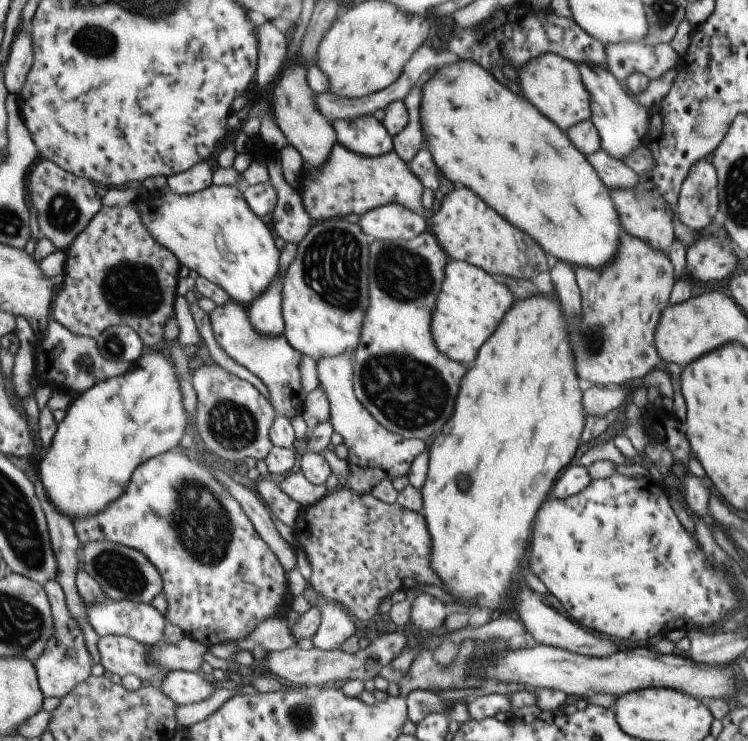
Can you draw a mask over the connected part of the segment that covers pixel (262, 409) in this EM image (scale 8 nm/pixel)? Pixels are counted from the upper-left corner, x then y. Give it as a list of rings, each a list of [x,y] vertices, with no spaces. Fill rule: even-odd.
[[[201,365],[191,372],[191,386],[197,397],[197,432],[204,449],[226,461],[235,463],[245,458],[263,459],[271,450],[268,431],[275,413],[267,398],[263,397],[249,382],[238,379],[217,366]]]

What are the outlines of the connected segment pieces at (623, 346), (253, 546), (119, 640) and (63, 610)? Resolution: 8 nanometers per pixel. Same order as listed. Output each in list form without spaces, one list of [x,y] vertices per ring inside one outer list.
[[[623,234],[621,240],[623,242],[619,246],[615,262],[611,262],[607,268],[597,272],[589,268],[575,270],[575,280],[581,292],[581,314],[577,318],[577,326],[571,326],[569,322],[567,342],[571,346],[575,362],[575,376],[579,380],[587,380],[601,387],[638,383],[659,364],[659,356],[655,354],[653,346],[653,334],[659,322],[659,314],[667,306],[667,298],[673,286],[672,267],[665,253],[651,250],[647,244],[629,234]]]
[[[180,445],[175,446],[172,450],[149,458],[146,462],[139,464],[133,470],[130,482],[127,484],[126,490],[115,501],[112,501],[106,509],[90,517],[77,517],[72,526],[78,539],[82,545],[89,542],[108,541],[118,543],[122,546],[131,548],[143,554],[151,565],[157,570],[162,579],[162,592],[167,600],[167,611],[163,615],[164,620],[171,625],[177,626],[186,637],[193,641],[199,642],[201,645],[213,645],[218,643],[231,643],[245,639],[259,624],[272,617],[277,613],[285,614],[288,618],[291,611],[287,606],[282,604],[285,594],[289,594],[286,589],[286,573],[282,565],[277,561],[274,553],[266,546],[266,543],[257,535],[254,527],[251,525],[250,519],[241,509],[241,506],[230,496],[230,493],[214,478],[214,476],[199,462],[193,458],[187,458],[183,454]]]
[[[102,635],[96,641],[99,663],[104,670],[117,676],[136,675],[140,680],[150,680],[157,685],[167,674],[162,669],[150,664],[146,658],[146,648],[127,636]]]
[[[52,579],[41,586],[45,590],[46,598],[50,603],[52,634],[50,638],[47,638],[45,647],[40,656],[34,661],[33,666],[42,697],[61,699],[79,682],[90,676],[90,668],[93,663],[84,642],[83,632],[77,622],[69,615],[59,584],[55,579]]]

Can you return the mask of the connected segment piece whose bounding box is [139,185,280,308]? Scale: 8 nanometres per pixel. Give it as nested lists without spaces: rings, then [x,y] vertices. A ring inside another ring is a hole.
[[[210,185],[206,190],[196,194],[177,195],[167,188],[160,191],[159,196],[151,202],[151,208],[144,207],[141,202],[140,218],[148,229],[152,238],[160,245],[165,246],[175,256],[181,267],[193,270],[202,278],[219,286],[229,300],[248,308],[261,294],[267,291],[267,286],[279,276],[280,251],[275,248],[275,240],[269,228],[249,211],[243,201],[242,192],[235,185]]]

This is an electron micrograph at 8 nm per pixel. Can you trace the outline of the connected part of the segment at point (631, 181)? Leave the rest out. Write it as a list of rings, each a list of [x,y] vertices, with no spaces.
[[[597,150],[594,154],[587,156],[587,160],[593,164],[597,170],[601,182],[607,184],[607,188],[623,188],[626,190],[635,189],[637,186],[642,188],[643,180],[640,184],[640,176],[635,175],[621,161],[612,160],[607,157],[602,150]]]

